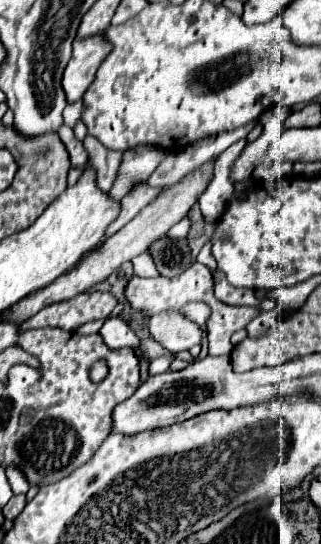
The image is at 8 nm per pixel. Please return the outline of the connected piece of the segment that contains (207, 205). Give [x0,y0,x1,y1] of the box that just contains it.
[200,139,248,225]

